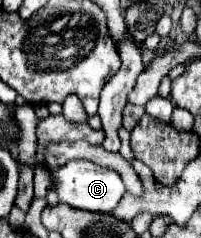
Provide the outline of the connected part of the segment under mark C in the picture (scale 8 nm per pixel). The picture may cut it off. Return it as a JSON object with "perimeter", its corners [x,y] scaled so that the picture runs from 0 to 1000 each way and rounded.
{"perimeter":[[[343,676],[323,702],[254,718],[254,735],[274,761],[274,794],[294,811],[294,845],[363,878],[542,895],[592,861],[602,828],[622,819],[622,777],[612,777],[602,744],[572,718],[552,718],[532,702],[493,702],[453,676]]]}

